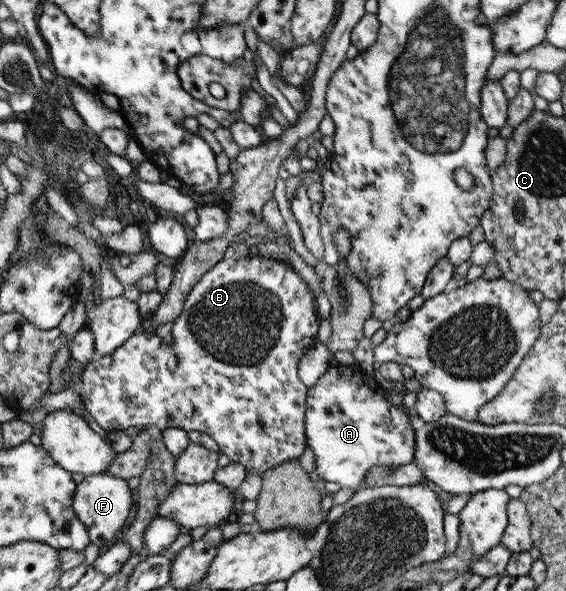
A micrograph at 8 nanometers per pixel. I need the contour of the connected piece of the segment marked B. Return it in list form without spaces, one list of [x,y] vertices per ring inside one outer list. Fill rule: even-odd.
[[[263,253],[251,254],[242,258],[223,259],[207,271],[184,301],[182,312],[175,319],[172,327],[172,342],[164,341],[156,334],[141,332],[133,334],[121,347],[113,353],[91,359],[81,373],[79,392],[82,403],[91,413],[98,425],[107,432],[120,432],[129,427],[143,426],[157,432],[179,427],[189,433],[193,430],[207,432],[218,445],[218,451],[225,453],[231,462],[244,465],[248,473],[263,474],[271,467],[277,467],[285,461],[299,459],[307,449],[305,435],[305,414],[308,387],[299,379],[299,360],[303,352],[317,341],[321,317],[317,308],[317,299],[313,296],[309,285],[303,281],[299,273],[295,273],[289,262],[275,260]]]

